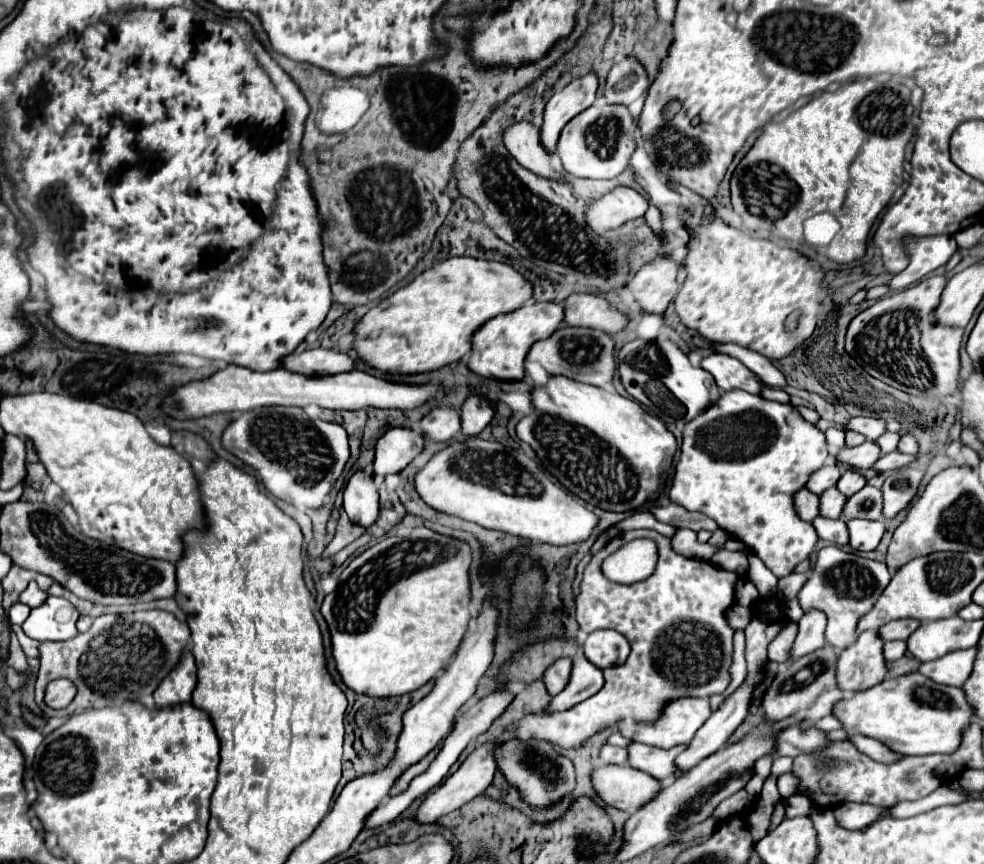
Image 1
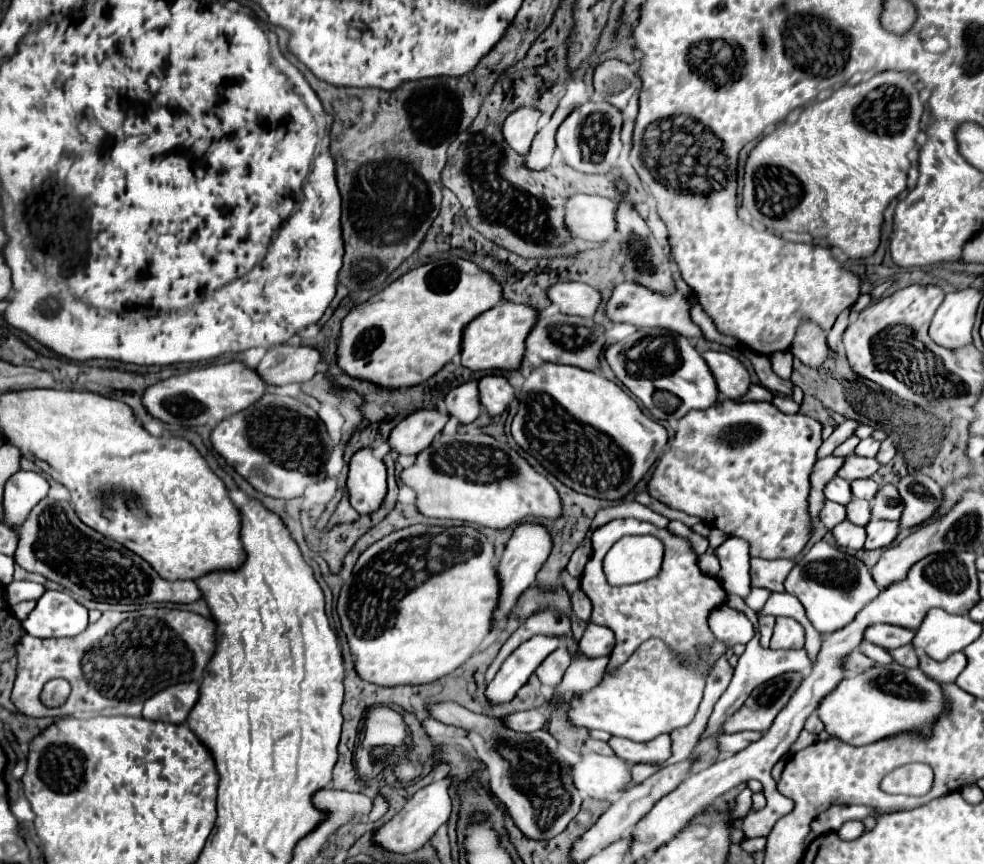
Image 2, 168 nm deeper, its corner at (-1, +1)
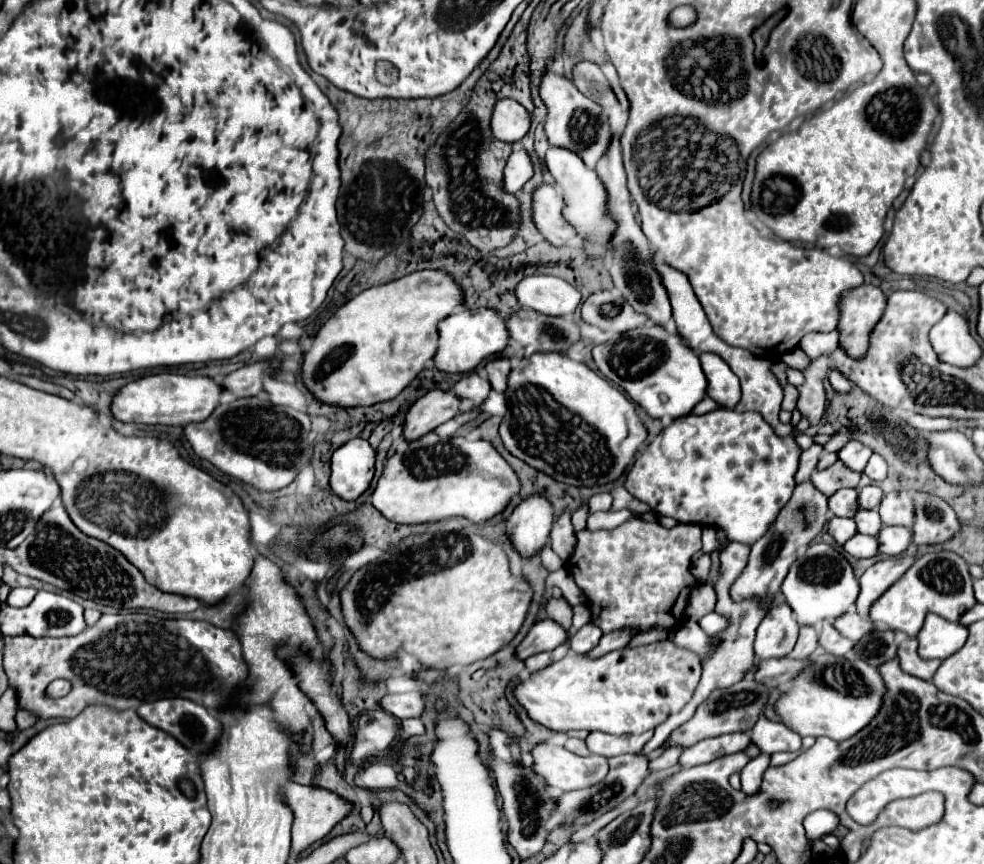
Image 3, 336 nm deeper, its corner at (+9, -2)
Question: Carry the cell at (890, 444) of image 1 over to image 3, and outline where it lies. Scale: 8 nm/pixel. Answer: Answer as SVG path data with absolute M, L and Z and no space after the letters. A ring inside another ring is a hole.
M851 439L847 445L843 445L843 447L839 449L837 457L839 457L839 461L845 463L849 469L853 469L853 471L857 471L857 473L863 473L863 469L867 467L867 461L869 461L869 457L871 457L871 449L865 447L865 445L861 445L859 441L853 441L853 439Z

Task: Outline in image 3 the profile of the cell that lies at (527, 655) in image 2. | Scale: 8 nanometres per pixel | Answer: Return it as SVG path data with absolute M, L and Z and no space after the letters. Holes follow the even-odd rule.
M543 619L533 625L529 635L517 647L517 655L521 659L527 659L533 653L553 651L557 645L565 643L567 639L569 639L569 631L563 625L557 625L557 621L553 619Z

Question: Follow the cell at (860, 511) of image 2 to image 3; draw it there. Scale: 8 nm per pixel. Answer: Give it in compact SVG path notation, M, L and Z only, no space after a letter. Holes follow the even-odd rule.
M863 509L855 515L855 523L857 523L859 533L873 535L873 537L877 537L879 531L881 531L881 527L883 527L881 517L879 517L877 511L863 511Z

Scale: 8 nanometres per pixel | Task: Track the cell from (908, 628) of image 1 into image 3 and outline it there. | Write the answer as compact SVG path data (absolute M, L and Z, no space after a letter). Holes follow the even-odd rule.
M855 611L843 613L841 617L835 619L833 625L835 625L835 629L837 629L841 635L845 635L847 639L851 639L851 641L855 641L855 643L857 643L865 633L869 633L869 631L875 629L875 625L873 625L869 619L859 617Z

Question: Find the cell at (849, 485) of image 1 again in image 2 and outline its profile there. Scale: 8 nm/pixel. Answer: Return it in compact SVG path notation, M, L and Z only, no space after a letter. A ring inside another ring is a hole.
M871 478L869 480L855 480L851 482L851 492L855 498L863 498L863 500L873 500L875 492L879 490L879 484L875 484Z

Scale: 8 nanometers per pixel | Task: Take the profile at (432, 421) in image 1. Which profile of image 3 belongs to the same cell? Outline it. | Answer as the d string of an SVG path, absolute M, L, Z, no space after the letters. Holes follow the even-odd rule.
M465 373L455 385L453 385L453 391L457 397L461 399L471 399L477 405L481 405L485 401L485 397L489 395L491 391L491 385L489 381L479 375L479 373Z

